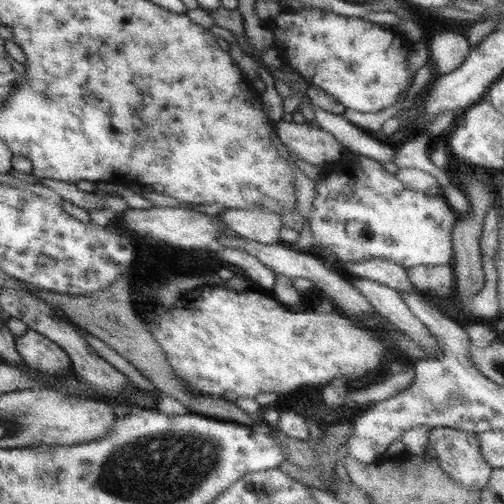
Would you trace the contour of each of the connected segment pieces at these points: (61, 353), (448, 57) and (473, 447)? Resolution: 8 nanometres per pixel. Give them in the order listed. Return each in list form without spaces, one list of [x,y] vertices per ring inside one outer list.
[[[28,329],[25,334],[15,337],[15,347],[23,362],[33,370],[48,375],[70,373],[73,370],[69,354],[35,330]]]
[[[440,32],[440,34],[436,34],[427,42],[430,60],[434,65],[433,77],[456,70],[470,53],[467,41],[458,32]]]
[[[442,426],[432,430],[426,450],[440,464],[440,468],[456,482],[459,482],[463,487],[481,491],[485,486],[488,486],[493,468],[490,464],[486,464],[482,452],[480,452],[480,443],[478,435],[472,432]]]

